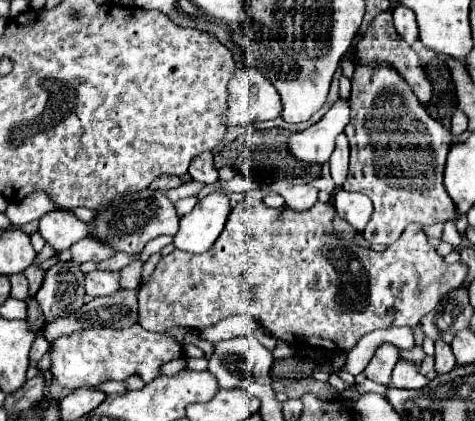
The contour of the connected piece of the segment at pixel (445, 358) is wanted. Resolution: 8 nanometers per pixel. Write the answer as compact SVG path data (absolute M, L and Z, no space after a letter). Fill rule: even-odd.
M435 342L435 370L439 374L445 374L457 366L457 360L451 352L451 346L445 342Z

